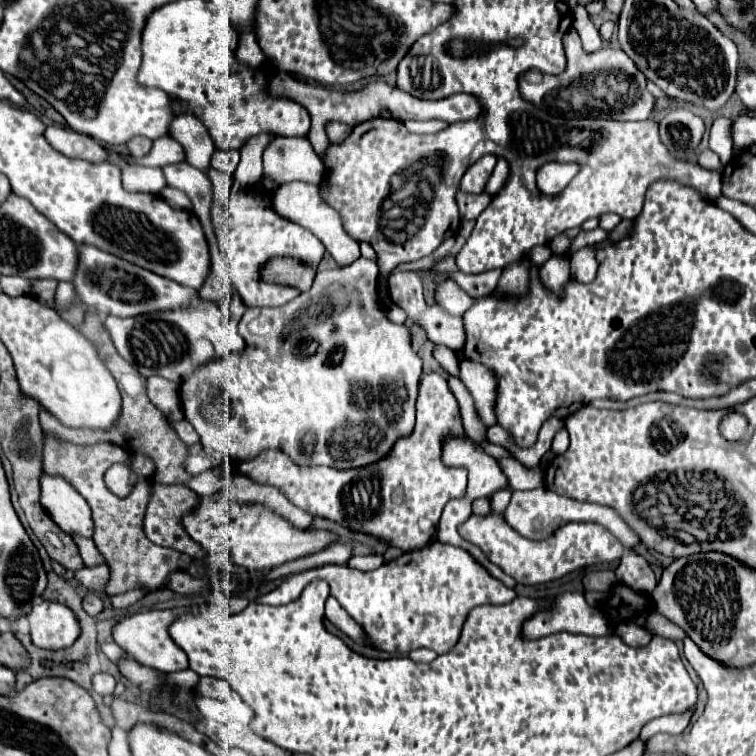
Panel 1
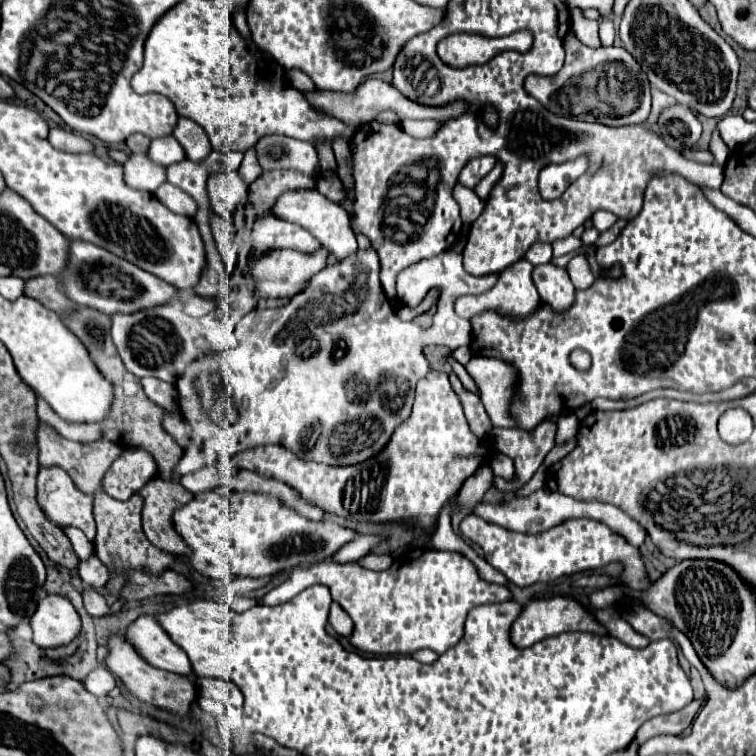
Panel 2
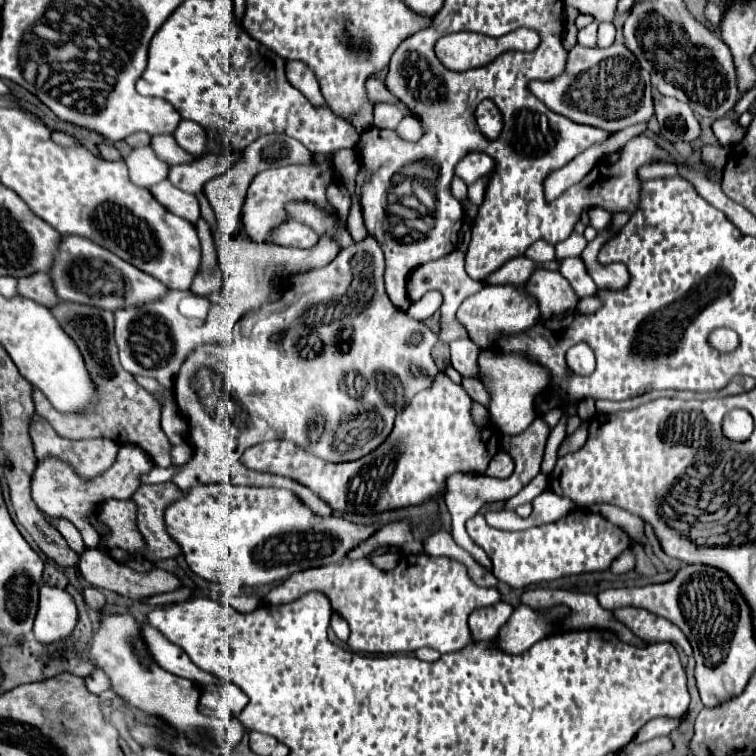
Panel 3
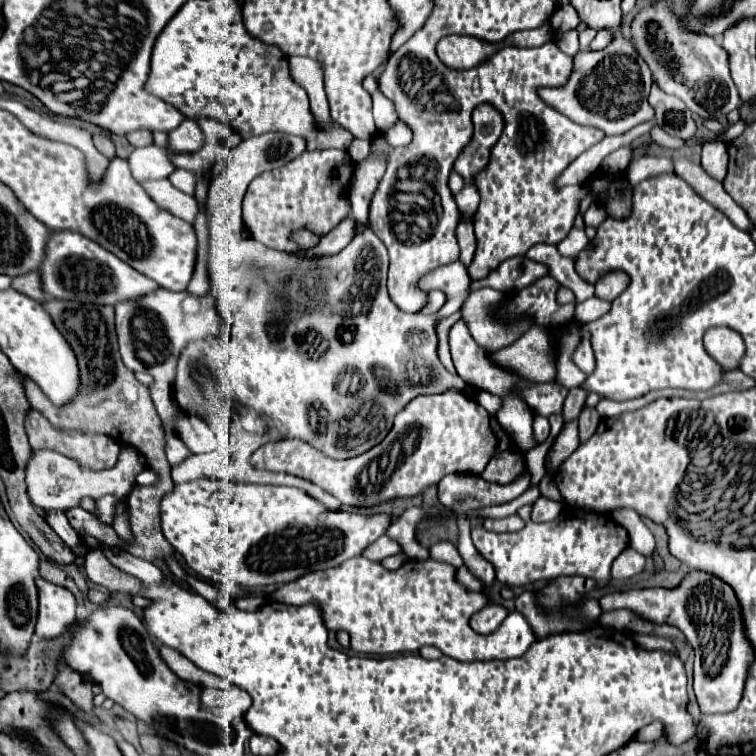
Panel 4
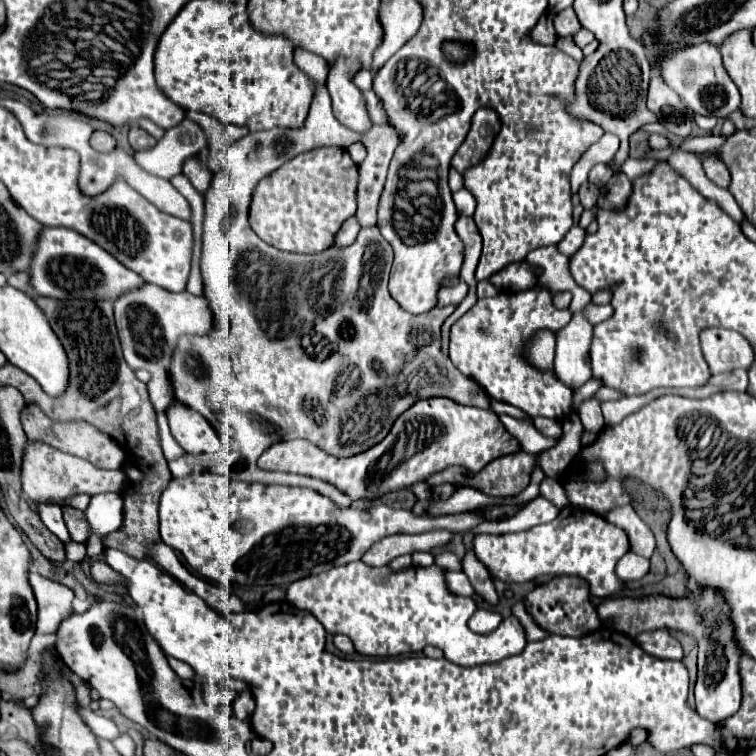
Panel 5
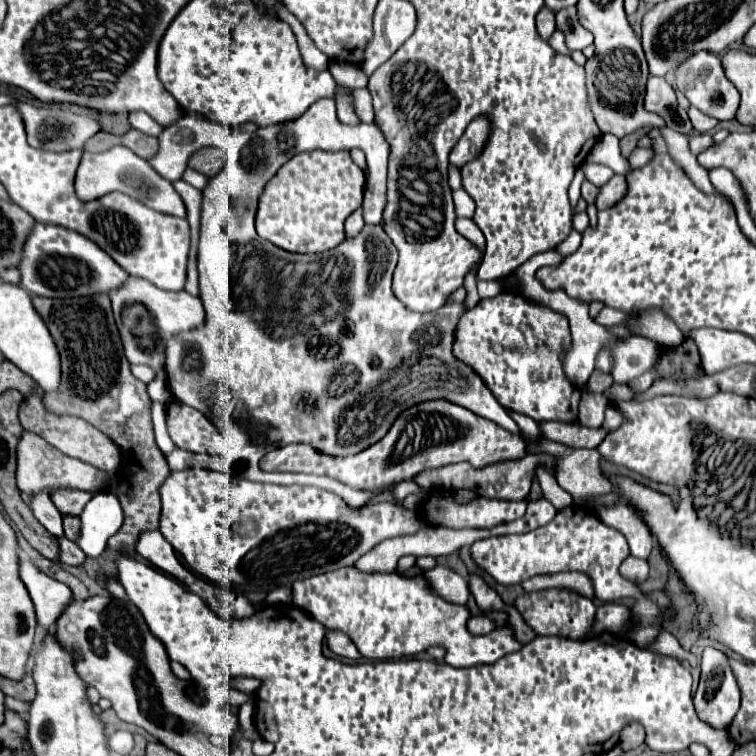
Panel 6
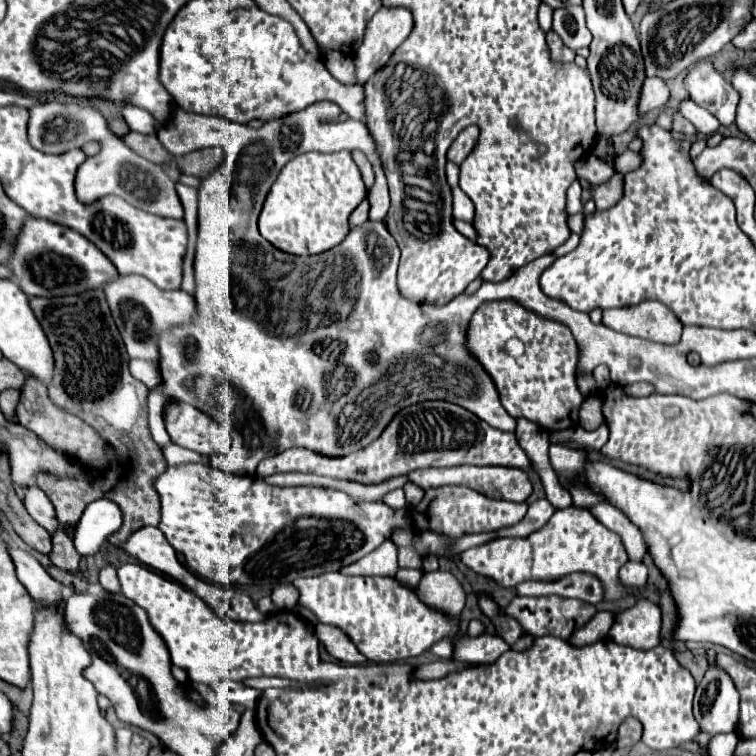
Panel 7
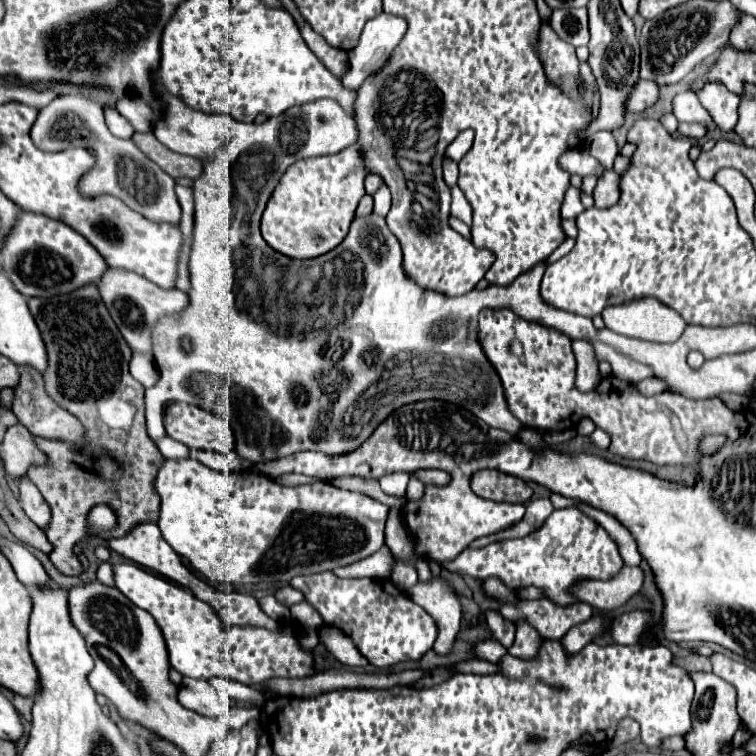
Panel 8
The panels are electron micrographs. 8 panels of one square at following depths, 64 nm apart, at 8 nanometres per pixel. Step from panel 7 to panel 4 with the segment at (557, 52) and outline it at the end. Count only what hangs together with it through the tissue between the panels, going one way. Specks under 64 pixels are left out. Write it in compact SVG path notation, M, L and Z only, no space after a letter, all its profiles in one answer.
M568 4L568 6L562 6L562 8L556 8L556 12L552 14L550 18L550 24L554 30L558 32L566 32L566 30L576 30L578 24L580 24L580 18L576 14L576 10Z

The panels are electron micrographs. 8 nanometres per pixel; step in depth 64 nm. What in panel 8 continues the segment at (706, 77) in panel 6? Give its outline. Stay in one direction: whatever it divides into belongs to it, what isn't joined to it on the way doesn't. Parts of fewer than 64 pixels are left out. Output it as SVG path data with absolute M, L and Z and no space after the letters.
M706 84L700 92L696 92L700 98L700 104L708 110L712 116L716 128L730 132L736 126L738 120L738 104L740 98L728 92L722 84Z

